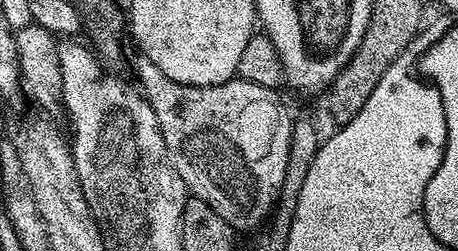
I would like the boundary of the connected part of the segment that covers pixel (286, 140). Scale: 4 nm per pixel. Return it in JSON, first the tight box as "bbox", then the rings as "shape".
{"bbox":[132,51,293,231],"shape":[[[139,51],[133,52],[132,69],[136,72],[135,84],[144,98],[150,103],[154,115],[158,119],[158,127],[162,131],[162,139],[166,139],[166,151],[178,175],[184,181],[189,194],[202,203],[206,203],[230,227],[237,231],[256,229],[269,220],[280,188],[286,179],[286,163],[290,159],[290,143],[292,142],[293,114],[288,114],[286,106],[280,102],[276,89],[267,89],[258,83],[250,83],[233,79],[214,87],[194,87],[174,83],[167,75],[162,75],[150,59]]]}

